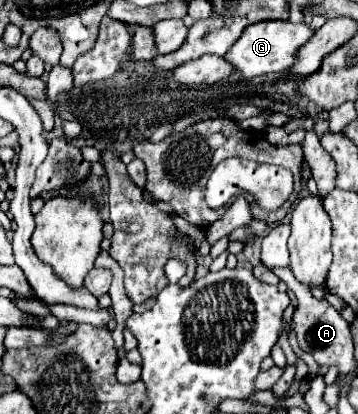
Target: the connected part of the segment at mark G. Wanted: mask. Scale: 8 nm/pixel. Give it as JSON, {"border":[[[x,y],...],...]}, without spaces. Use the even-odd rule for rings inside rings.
{"border":[[[268,19],[268,21],[252,23],[250,27],[246,27],[242,37],[230,47],[230,51],[226,51],[224,57],[246,79],[266,75],[266,73],[282,73],[284,69],[288,69],[294,63],[296,49],[300,45],[304,45],[312,35],[314,35],[314,31],[306,23],[296,25],[296,23],[290,23],[290,21]]]}

